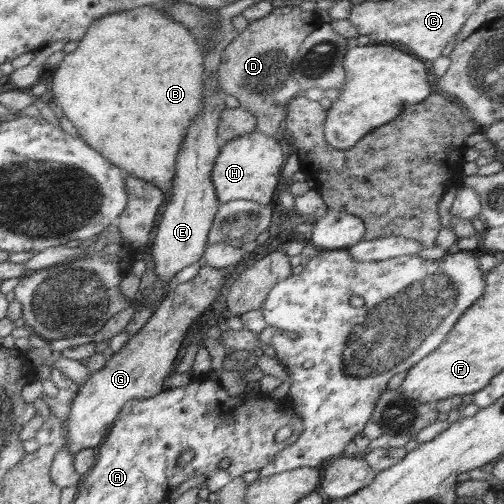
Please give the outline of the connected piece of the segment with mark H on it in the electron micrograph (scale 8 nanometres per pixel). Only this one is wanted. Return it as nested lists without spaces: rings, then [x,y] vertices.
[[[253,131],[226,142],[214,160],[211,181],[220,204],[238,199],[270,205],[283,169],[285,149],[272,136]]]

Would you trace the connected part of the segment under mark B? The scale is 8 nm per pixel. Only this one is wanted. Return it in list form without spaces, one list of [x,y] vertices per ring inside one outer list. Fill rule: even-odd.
[[[137,6],[131,10],[121,10],[119,12],[106,14],[103,18],[94,20],[88,26],[83,38],[79,40],[77,47],[69,54],[66,54],[61,59],[61,62],[59,62],[53,70],[48,72],[46,81],[48,88],[51,90],[51,101],[57,106],[60,106],[65,118],[76,128],[78,136],[85,141],[87,146],[97,148],[97,152],[99,152],[103,158],[107,158],[109,162],[113,162],[113,166],[123,168],[123,171],[127,171],[133,177],[155,186],[162,193],[169,193],[174,176],[176,156],[182,147],[182,142],[186,135],[185,130],[187,130],[189,122],[192,122],[203,108],[204,75],[202,61],[204,60],[204,55],[202,48],[198,46],[193,35],[184,24],[172,20],[172,18],[169,18],[164,11],[157,6]],[[87,84],[105,86],[105,88],[87,88],[87,90],[83,90]]]

